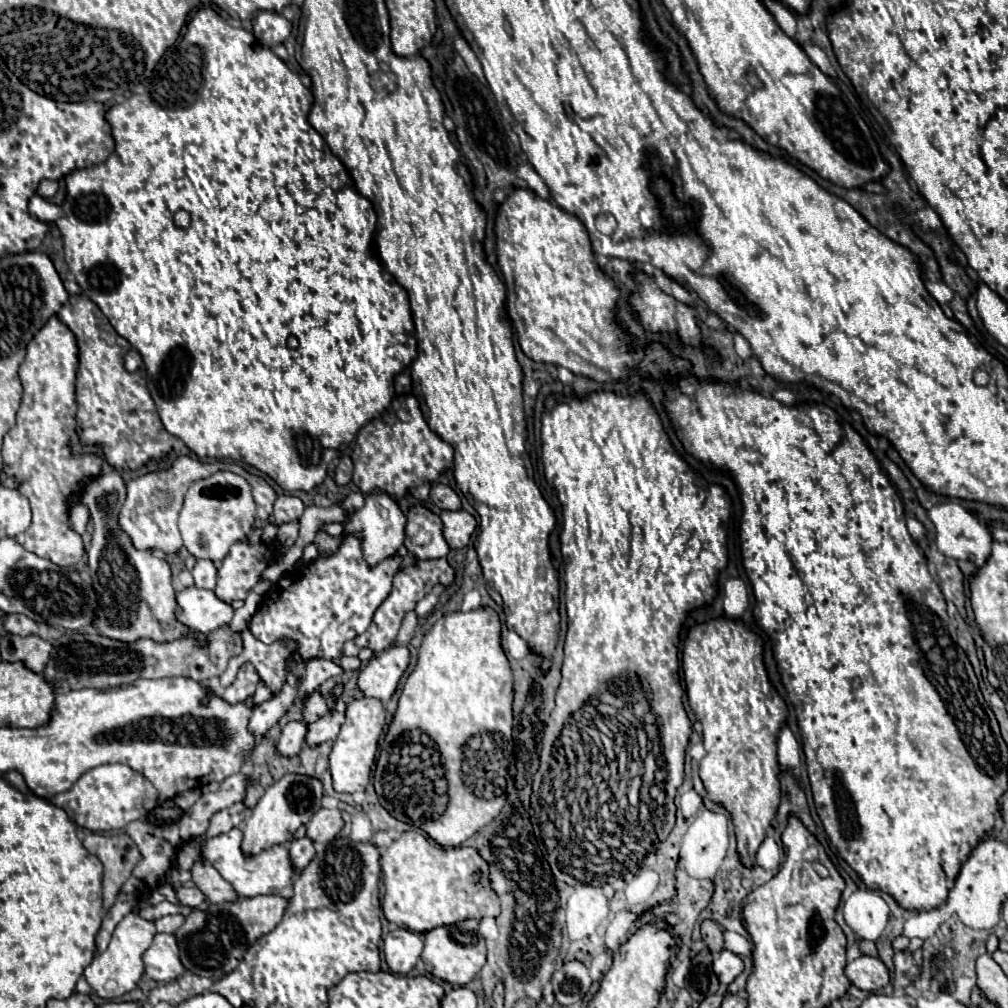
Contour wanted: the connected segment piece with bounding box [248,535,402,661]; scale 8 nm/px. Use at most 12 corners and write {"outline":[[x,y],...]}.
{"outline":[[348,535],[282,577],[248,629],[338,659],[368,629],[402,559]]}

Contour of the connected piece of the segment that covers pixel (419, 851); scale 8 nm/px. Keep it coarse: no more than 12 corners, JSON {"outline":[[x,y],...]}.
{"outline":[[406,831],[382,911],[416,933],[498,917],[488,863]]}

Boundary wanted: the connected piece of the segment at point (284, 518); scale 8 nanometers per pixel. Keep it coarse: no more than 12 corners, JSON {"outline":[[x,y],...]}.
{"outline":[[294,495],[274,501],[274,523],[298,521],[304,503]]}

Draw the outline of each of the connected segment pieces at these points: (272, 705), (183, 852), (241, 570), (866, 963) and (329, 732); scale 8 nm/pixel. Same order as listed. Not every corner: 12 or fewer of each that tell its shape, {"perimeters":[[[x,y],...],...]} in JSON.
{"perimeters":[[[294,675],[270,701],[254,707],[248,731],[254,737],[294,705],[298,683]],[[192,840],[177,851],[181,869],[190,871],[199,858],[198,843]],[[234,543],[218,569],[216,595],[246,599],[274,559],[274,545]],[[860,955],[846,965],[852,985],[876,991],[890,973],[878,957]],[[328,711],[308,725],[304,743],[332,743],[344,715]]]}

